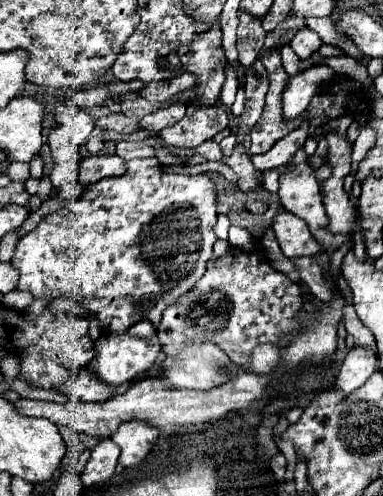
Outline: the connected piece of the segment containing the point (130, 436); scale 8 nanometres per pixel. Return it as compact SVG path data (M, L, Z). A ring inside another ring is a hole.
M131 420L127 424L121 424L117 432L111 436L111 440L121 448L119 464L123 468L133 468L141 464L147 454L153 450L159 434L149 426L147 422Z

